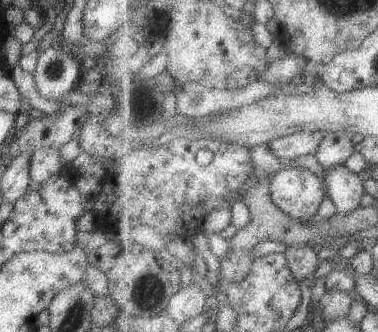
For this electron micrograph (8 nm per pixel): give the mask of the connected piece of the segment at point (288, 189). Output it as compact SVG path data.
M290 167L289 169L280 171L274 174L272 178L271 191L273 192L274 202L285 210L290 216L295 219L302 219L304 221L312 221L319 218L318 212L326 200L326 185L324 179L318 176L310 169L303 169L300 167Z

